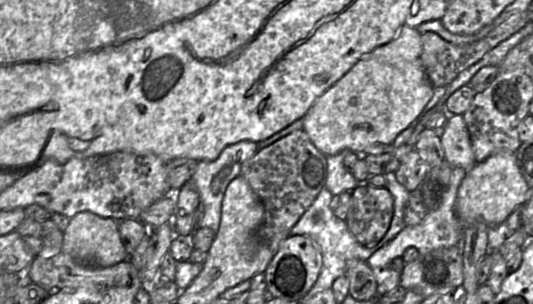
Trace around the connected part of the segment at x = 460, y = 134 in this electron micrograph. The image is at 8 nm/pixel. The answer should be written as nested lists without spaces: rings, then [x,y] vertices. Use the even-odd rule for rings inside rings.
[[[448,115],[443,127],[441,143],[445,161],[452,167],[461,167],[466,172],[470,171],[477,162],[463,115]]]

